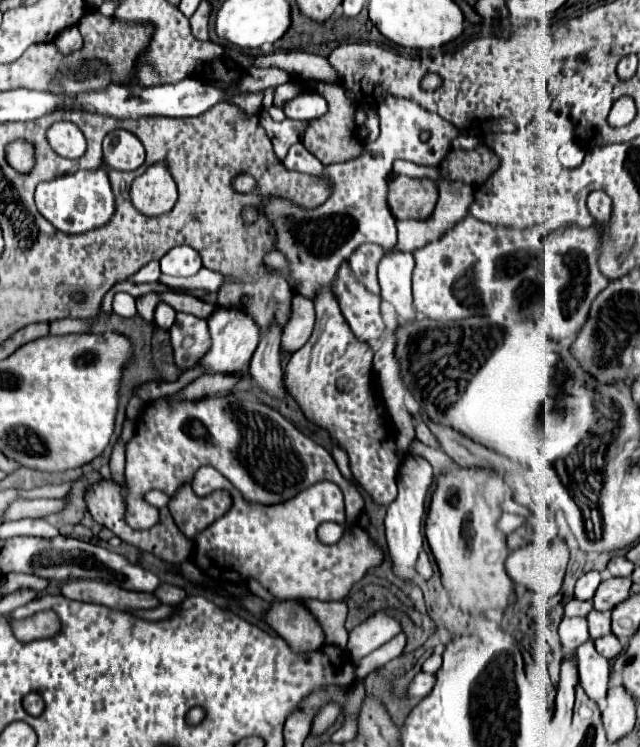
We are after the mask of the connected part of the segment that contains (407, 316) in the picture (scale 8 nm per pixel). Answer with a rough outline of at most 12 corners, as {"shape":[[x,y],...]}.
{"shape":[[383,255],[381,297],[401,325],[417,317],[411,305],[413,255]]}

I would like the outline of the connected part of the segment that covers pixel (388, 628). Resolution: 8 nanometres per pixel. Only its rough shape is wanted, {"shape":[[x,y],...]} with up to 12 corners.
{"shape":[[375,613],[349,633],[347,651],[361,659],[401,631],[385,613]]}

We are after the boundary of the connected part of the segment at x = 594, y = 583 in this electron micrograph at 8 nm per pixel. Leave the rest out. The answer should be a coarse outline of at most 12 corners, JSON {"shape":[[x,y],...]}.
{"shape":[[581,575],[575,585],[575,599],[591,601],[601,575]]}

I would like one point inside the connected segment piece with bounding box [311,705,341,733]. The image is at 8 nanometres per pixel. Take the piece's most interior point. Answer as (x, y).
(328, 714)

